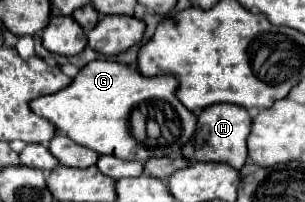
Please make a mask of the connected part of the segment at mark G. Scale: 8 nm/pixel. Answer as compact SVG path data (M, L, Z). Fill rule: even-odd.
M97 59L87 63L67 89L31 101L31 109L37 115L49 119L69 139L97 151L99 155L147 161L149 157L181 153L181 149L195 133L197 117L177 99L177 87L179 81L171 75L145 77L131 65ZM145 101L149 101L151 107L149 115L161 125L161 137L157 147L147 147L139 143L131 133L131 111Z

